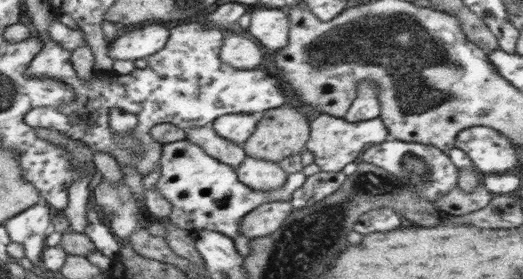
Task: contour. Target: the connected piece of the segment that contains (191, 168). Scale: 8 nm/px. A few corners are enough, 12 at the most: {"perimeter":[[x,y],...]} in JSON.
{"perimeter":[[187,138],[162,147],[159,191],[176,228],[212,230],[250,256],[240,220],[290,201],[307,179],[274,191],[240,182],[234,167]]}

